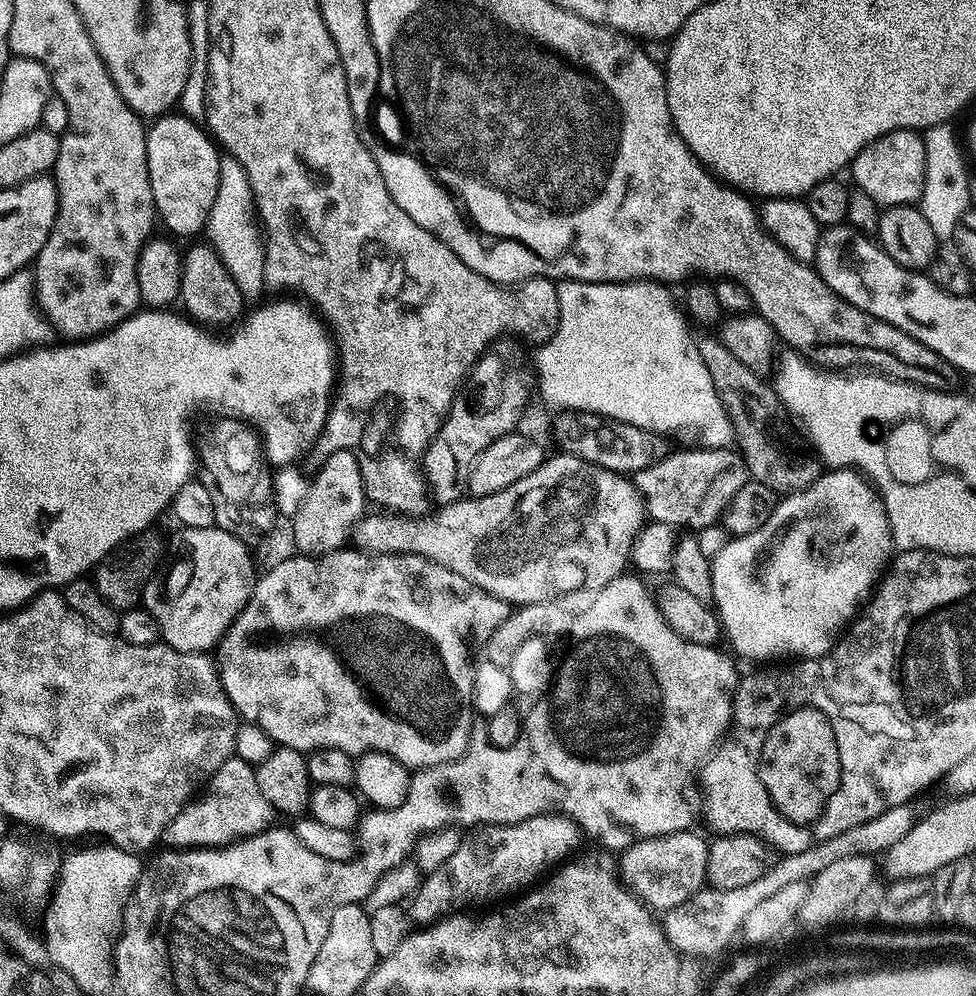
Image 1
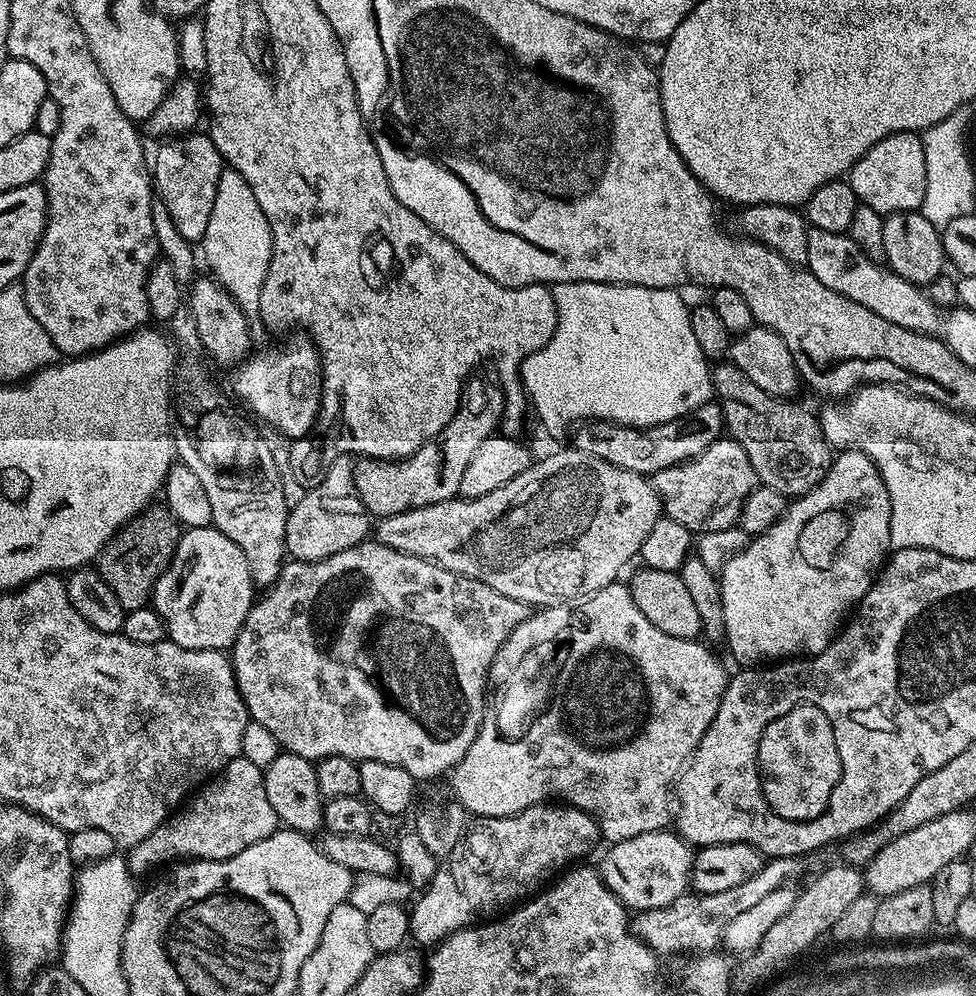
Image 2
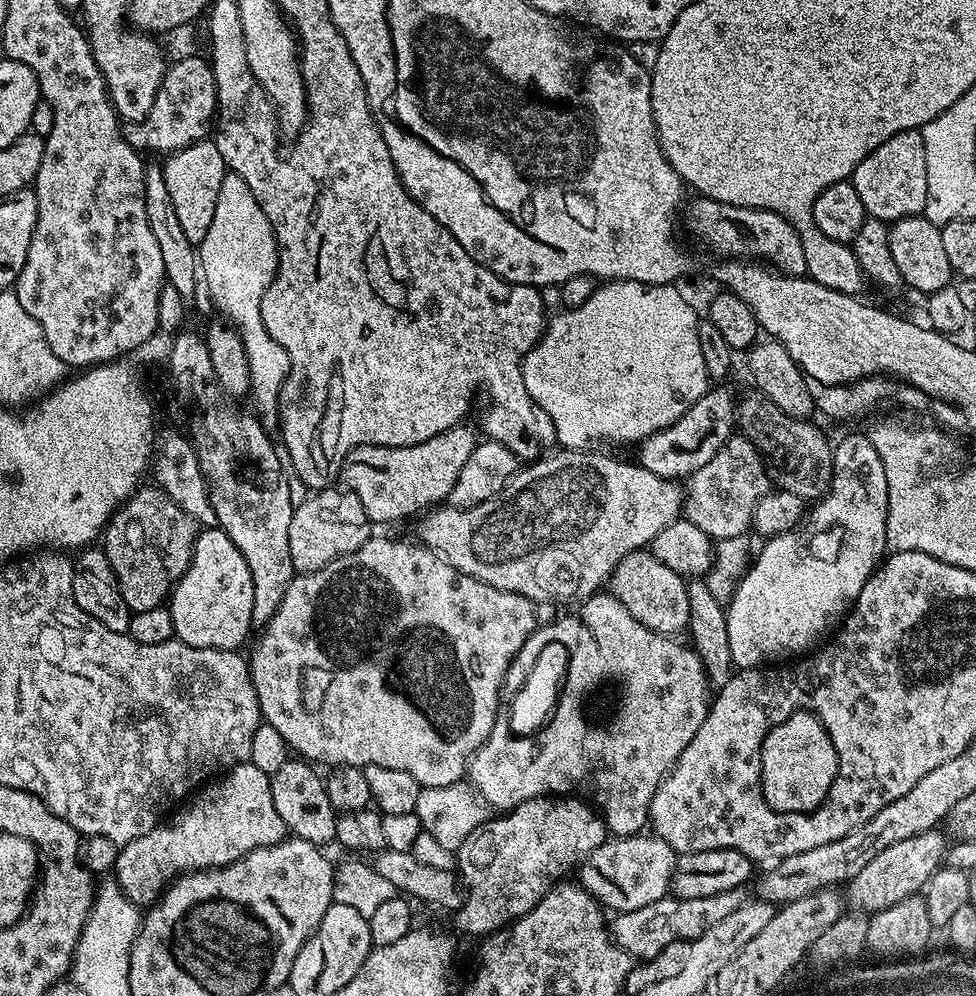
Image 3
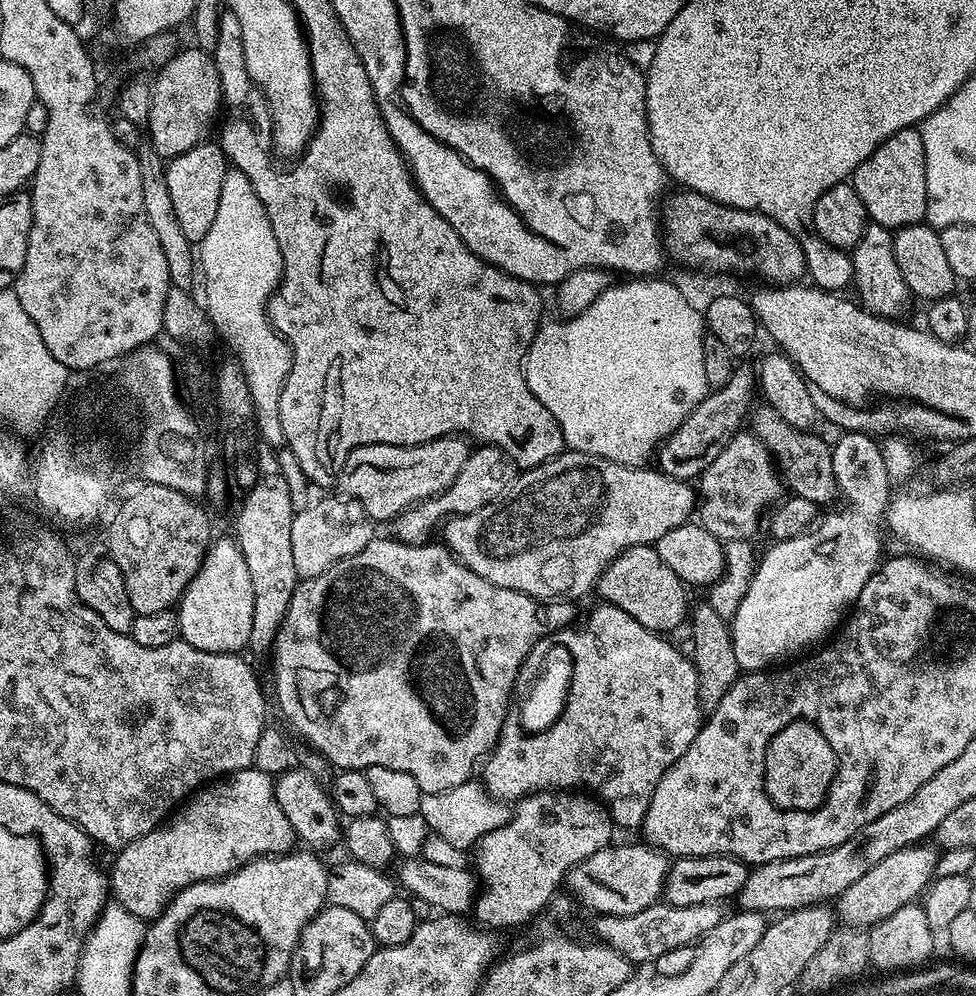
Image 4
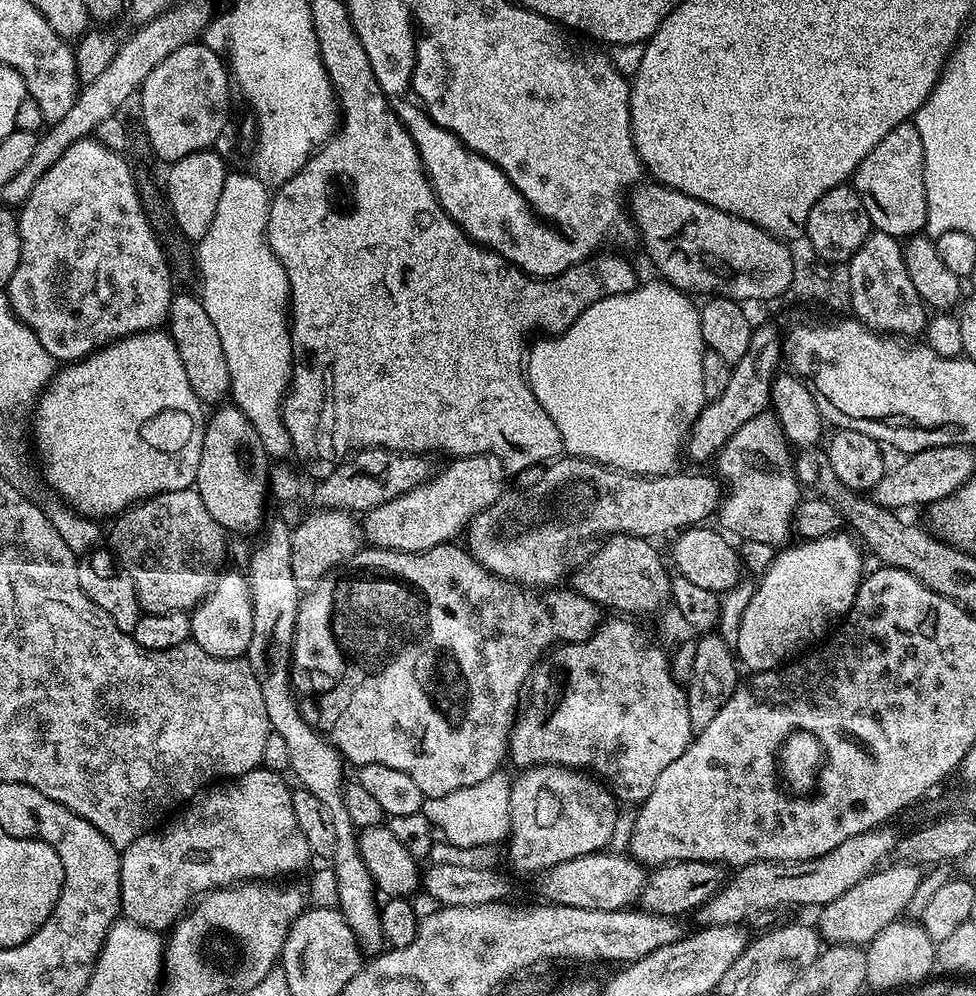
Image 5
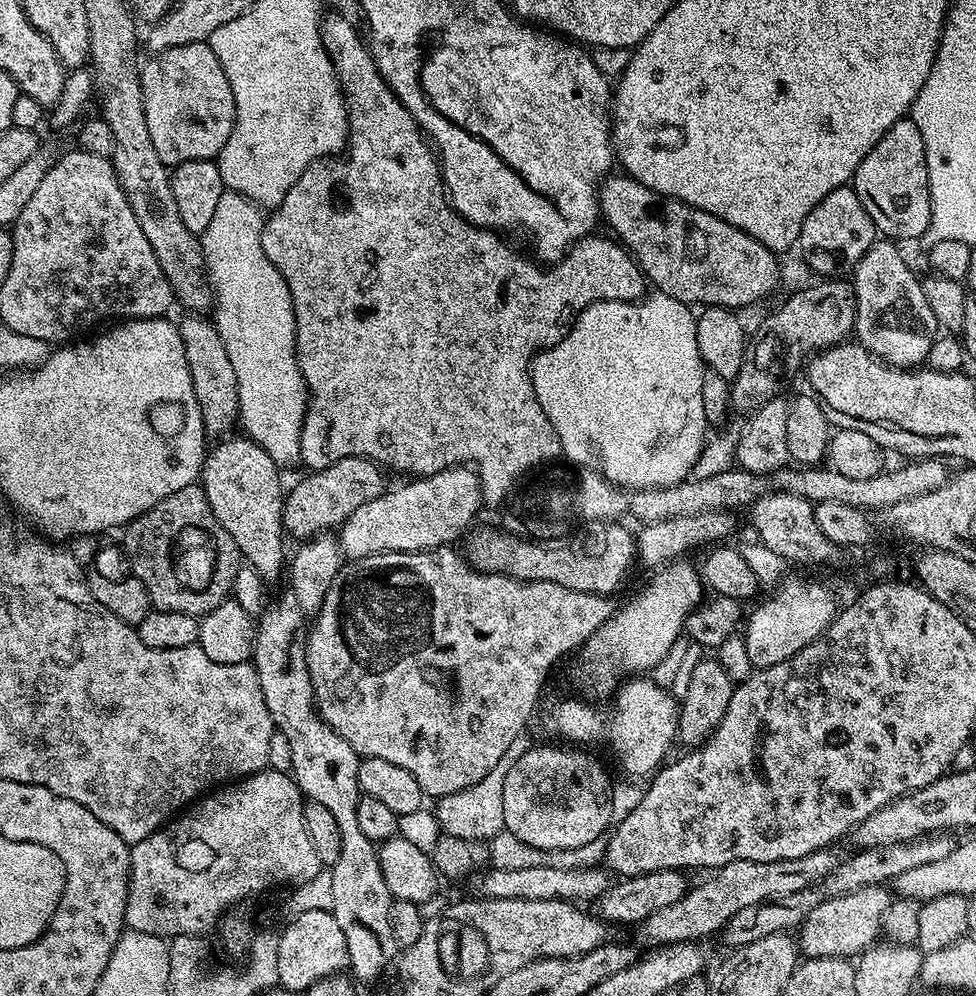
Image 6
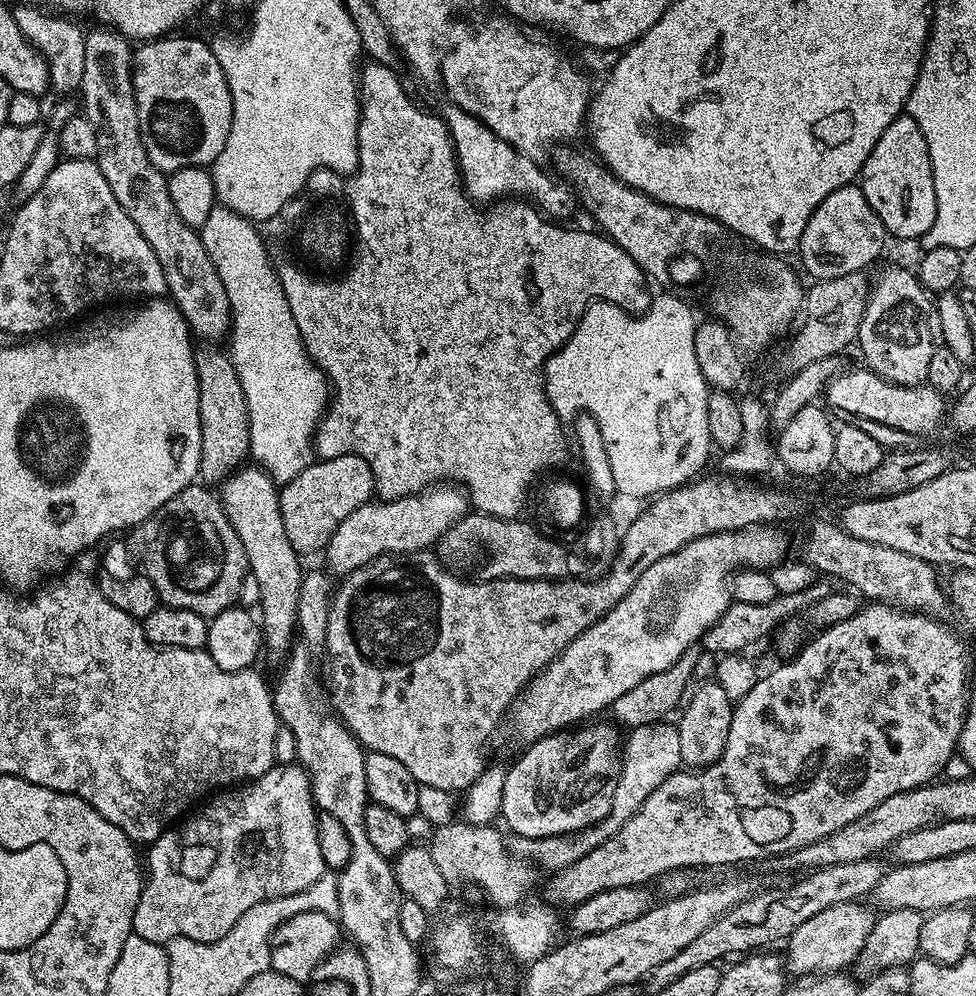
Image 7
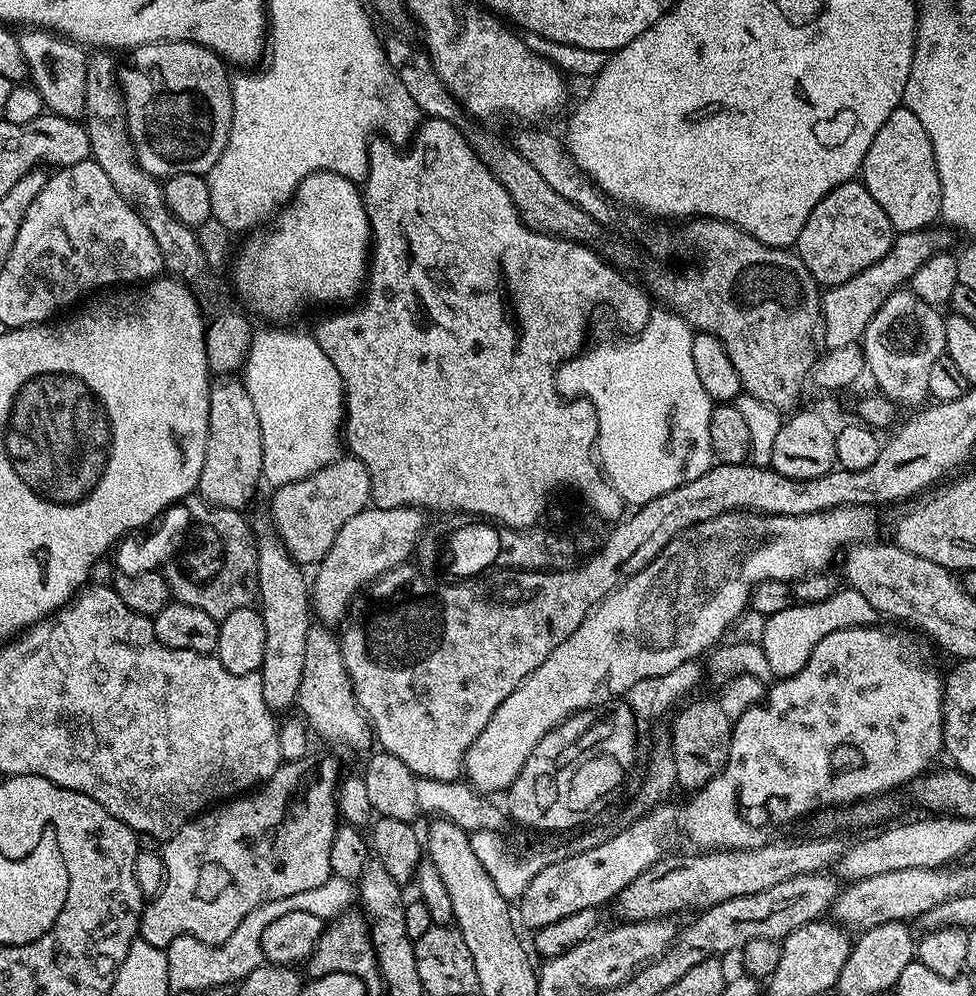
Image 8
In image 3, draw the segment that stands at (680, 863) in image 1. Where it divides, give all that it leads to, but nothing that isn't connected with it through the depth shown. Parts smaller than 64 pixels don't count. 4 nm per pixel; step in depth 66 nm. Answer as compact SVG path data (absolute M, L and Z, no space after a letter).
M654 834L609 838L579 865L578 883L605 909L613 908L613 913L638 910L669 895L677 855L669 844L662 842Z

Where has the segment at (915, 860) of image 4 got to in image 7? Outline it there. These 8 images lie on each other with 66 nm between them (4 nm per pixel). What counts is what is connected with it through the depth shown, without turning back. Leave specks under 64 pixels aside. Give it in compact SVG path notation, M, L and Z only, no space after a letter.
M860 902L830 906L822 910L822 914L814 914L814 918L802 922L802 926L798 926L798 930L794 930L794 934L786 941L787 971L791 975L793 972L793 977L807 978L813 974L838 972L854 965L859 952L866 945L874 921L873 909L863 908L864 906Z

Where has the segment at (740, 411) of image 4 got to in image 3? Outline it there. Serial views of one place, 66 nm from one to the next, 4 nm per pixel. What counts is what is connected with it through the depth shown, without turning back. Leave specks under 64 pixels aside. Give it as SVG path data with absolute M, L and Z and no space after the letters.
M712 386L686 414L682 414L670 426L650 434L639 441L635 459L650 474L658 474L663 480L679 481L693 476L727 442L738 428L738 396L728 386Z

